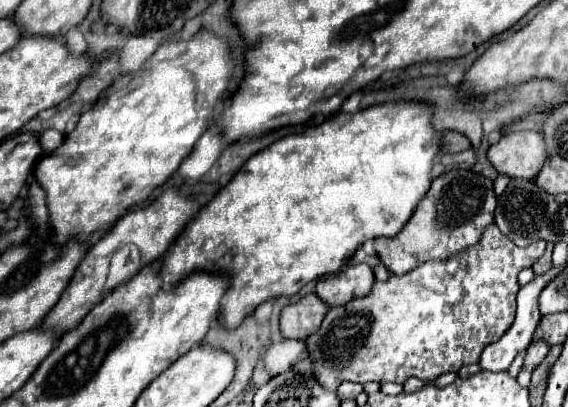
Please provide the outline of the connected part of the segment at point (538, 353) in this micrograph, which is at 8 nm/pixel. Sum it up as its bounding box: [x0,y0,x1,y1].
[518,339,550,387]

